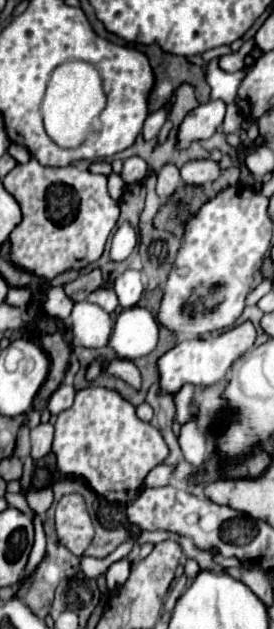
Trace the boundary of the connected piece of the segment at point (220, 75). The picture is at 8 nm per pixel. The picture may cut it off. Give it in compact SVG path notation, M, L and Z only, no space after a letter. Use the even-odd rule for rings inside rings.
M247 55L243 69L239 69L235 73L227 73L219 67L219 57L211 59L207 63L207 71L205 71L207 83L211 87L211 99L221 99L225 103L233 103L237 99L239 83L245 79L245 75L249 73L249 69L253 65L255 65L255 59L251 55Z

